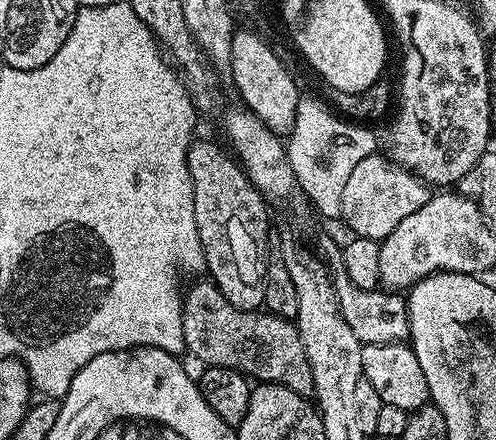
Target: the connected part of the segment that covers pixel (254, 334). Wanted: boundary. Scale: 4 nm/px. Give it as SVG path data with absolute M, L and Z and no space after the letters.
M212 281L195 284L186 295L184 292L180 304L185 351L193 354L201 365L235 369L257 383L281 383L306 397L314 394L313 374L309 368L305 342L295 331L294 324L290 320L284 319L282 315L274 315L265 309L256 311L239 309L235 305L231 305L231 301L227 301L227 297L223 297L217 284Z

